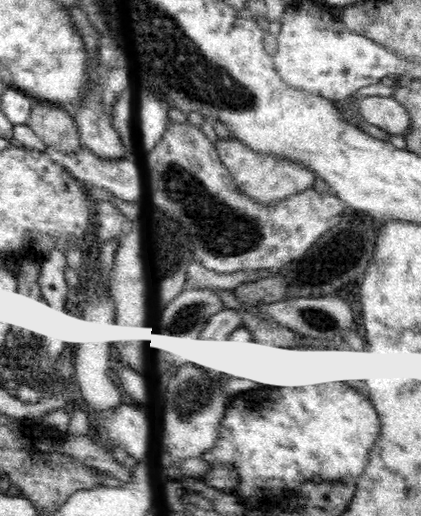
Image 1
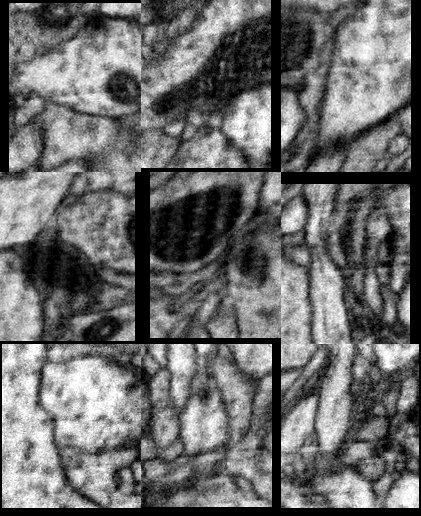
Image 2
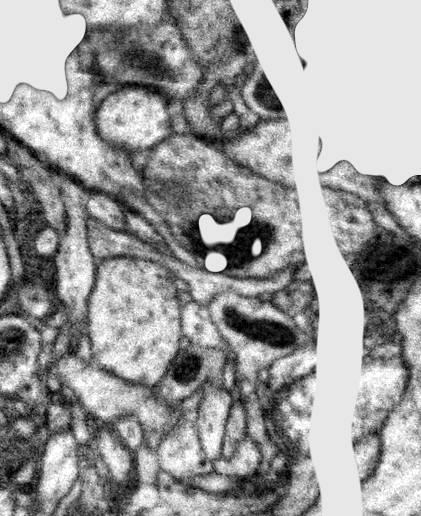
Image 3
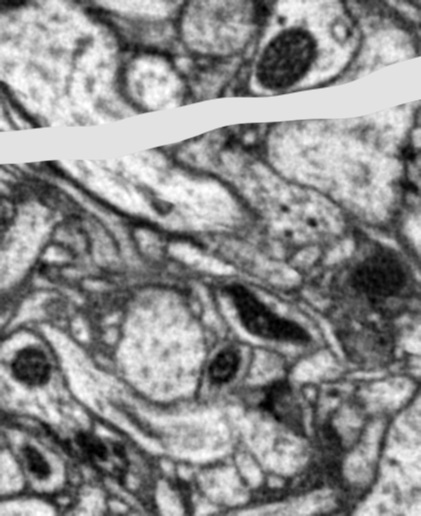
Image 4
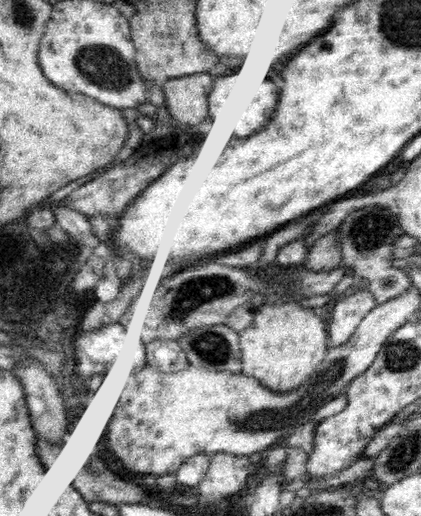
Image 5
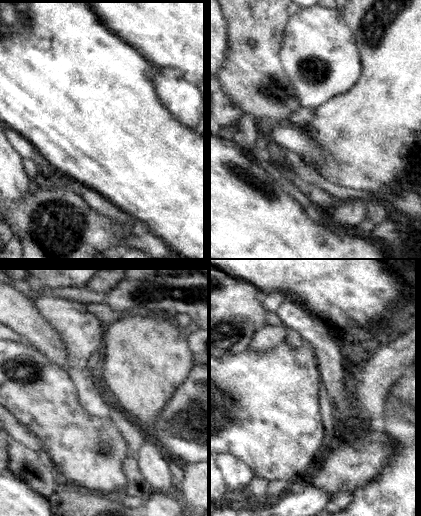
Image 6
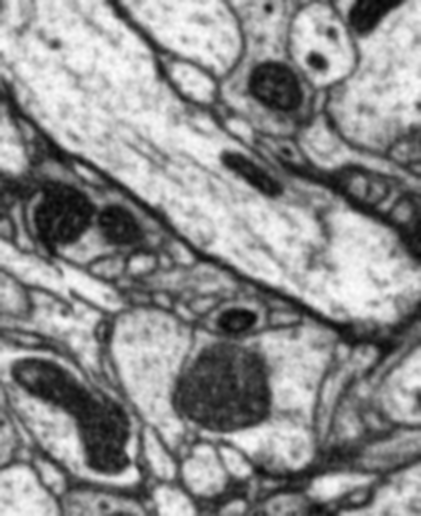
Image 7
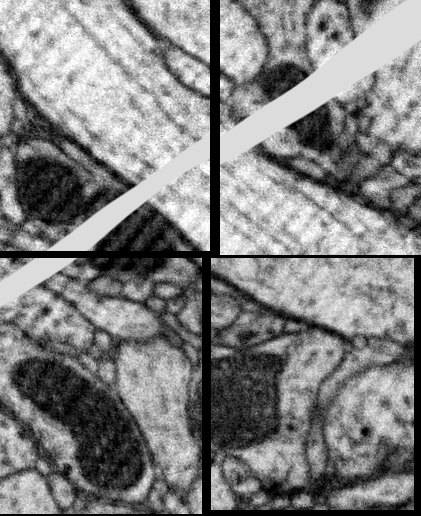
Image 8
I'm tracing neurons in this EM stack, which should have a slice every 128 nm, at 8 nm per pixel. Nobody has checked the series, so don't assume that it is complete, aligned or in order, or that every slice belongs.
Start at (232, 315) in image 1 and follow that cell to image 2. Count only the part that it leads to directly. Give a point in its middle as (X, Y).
(180, 357)

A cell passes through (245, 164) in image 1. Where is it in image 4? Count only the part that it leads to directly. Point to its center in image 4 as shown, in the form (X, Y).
(357, 156)

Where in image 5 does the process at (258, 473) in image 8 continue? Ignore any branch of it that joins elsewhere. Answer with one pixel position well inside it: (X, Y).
(160, 419)

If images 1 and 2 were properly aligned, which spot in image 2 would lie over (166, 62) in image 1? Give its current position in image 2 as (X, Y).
(229, 78)

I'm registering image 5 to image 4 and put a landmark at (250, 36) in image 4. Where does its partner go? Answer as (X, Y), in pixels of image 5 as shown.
(146, 50)

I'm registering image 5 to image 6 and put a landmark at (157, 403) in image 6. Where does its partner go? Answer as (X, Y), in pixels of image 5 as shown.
(272, 397)

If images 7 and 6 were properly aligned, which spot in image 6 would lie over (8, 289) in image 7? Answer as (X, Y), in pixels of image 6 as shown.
(1, 292)

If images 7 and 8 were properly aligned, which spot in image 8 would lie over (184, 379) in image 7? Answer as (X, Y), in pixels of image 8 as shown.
(188, 402)

